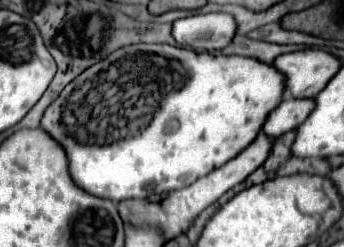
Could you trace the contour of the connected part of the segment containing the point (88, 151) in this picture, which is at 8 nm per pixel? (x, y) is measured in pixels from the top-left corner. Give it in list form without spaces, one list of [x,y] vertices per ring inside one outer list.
[[[130,44],[126,48],[120,48],[118,52],[112,52],[110,56],[106,56],[106,60],[96,62],[94,66],[86,68],[80,76],[76,76],[64,88],[64,92],[46,108],[40,128],[48,132],[64,148],[68,156],[68,172],[74,184],[78,184],[82,190],[86,190],[92,196],[118,202],[126,198],[142,198],[158,192],[170,192],[174,188],[184,188],[186,184],[194,184],[194,180],[206,176],[206,172],[218,168],[218,164],[226,164],[226,160],[232,160],[254,140],[254,136],[258,136],[268,112],[280,102],[282,92],[284,92],[284,76],[278,74],[278,70],[272,68],[270,64],[258,62],[254,58],[194,52],[194,50],[168,46],[168,44]]]

